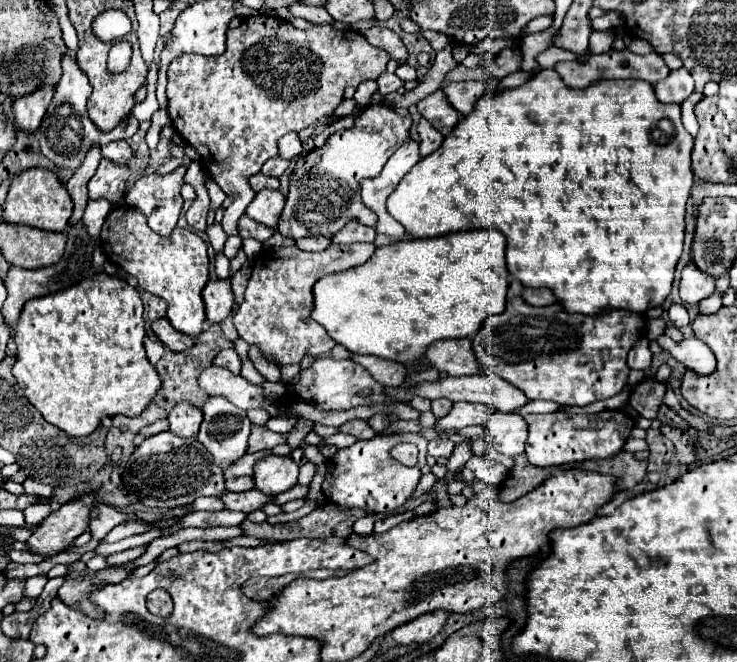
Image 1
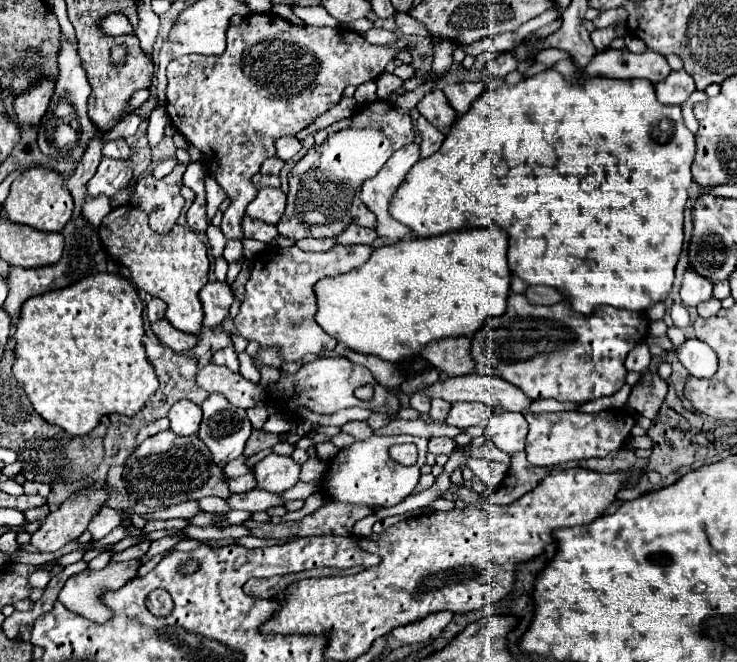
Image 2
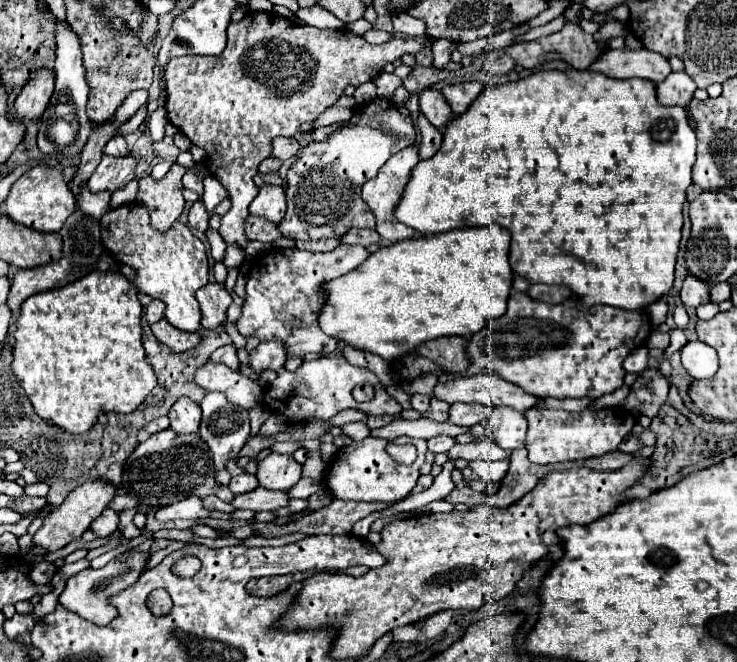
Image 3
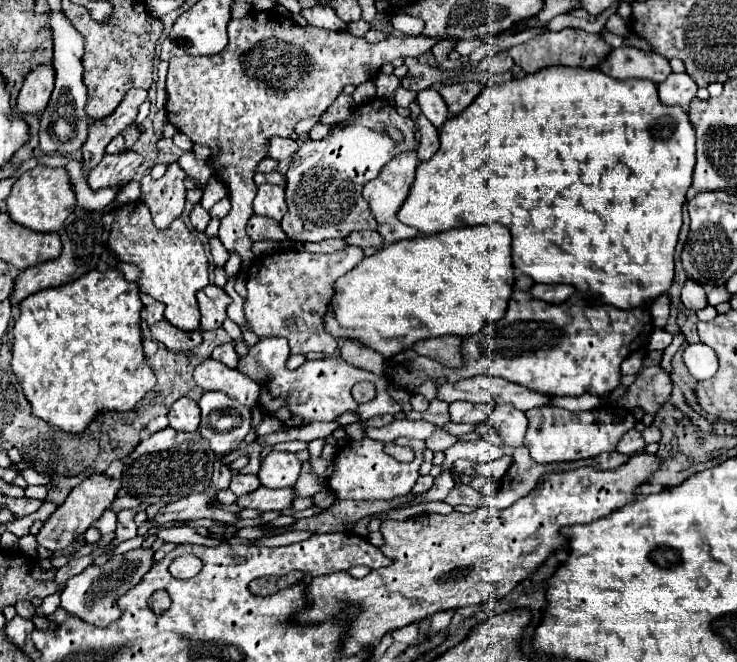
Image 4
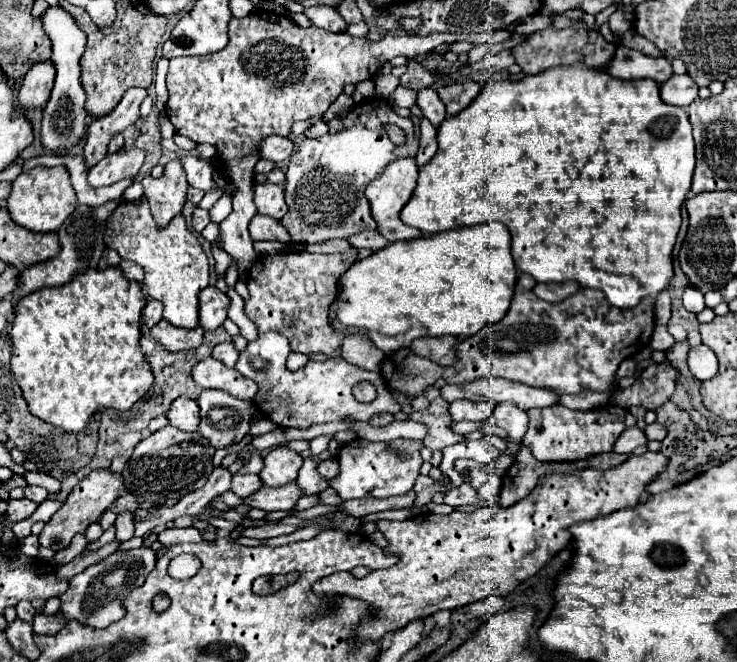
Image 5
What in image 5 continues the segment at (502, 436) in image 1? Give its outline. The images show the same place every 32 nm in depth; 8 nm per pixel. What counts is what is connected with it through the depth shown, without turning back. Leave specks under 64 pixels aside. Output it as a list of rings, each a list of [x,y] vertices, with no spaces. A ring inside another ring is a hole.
[[[500,402],[496,404],[492,416],[496,416],[496,424],[508,432],[508,442],[522,442],[528,426],[528,416],[522,408],[518,408],[514,402]]]

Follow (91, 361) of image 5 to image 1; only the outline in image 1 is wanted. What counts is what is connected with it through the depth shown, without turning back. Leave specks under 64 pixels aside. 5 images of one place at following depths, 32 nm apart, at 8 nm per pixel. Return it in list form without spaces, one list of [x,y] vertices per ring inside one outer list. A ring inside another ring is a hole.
[[[106,272],[24,304],[14,332],[18,350],[12,374],[46,422],[62,428],[70,436],[86,436],[96,430],[104,416],[138,416],[148,406],[152,396],[160,390],[160,378],[148,362],[142,344],[146,334],[142,310],[138,290],[126,280],[108,276]]]

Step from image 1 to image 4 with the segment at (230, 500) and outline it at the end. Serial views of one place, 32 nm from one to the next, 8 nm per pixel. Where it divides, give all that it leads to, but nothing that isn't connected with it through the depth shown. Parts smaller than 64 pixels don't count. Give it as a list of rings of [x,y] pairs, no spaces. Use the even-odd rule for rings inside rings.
[[[260,486],[258,490],[254,490],[254,494],[246,494],[242,498],[238,498],[238,506],[242,508],[256,508],[256,510],[286,510],[292,506],[296,494],[294,488],[278,488],[278,490],[270,490]]]

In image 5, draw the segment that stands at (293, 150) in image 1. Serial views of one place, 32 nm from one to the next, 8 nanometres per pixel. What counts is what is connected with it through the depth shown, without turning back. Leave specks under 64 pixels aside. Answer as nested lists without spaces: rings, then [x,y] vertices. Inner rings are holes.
[[[266,136],[258,142],[256,154],[262,160],[272,160],[272,162],[282,162],[286,160],[294,150],[294,142],[282,136]]]

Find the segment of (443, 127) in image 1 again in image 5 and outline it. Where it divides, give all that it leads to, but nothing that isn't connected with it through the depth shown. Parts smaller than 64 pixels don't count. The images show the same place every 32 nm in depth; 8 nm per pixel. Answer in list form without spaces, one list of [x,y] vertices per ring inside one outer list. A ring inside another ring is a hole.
[[[424,88],[418,90],[418,100],[416,100],[418,108],[422,110],[422,114],[434,124],[438,126],[444,118],[446,118],[446,108],[442,104],[442,100],[438,98],[438,94],[432,88]]]

